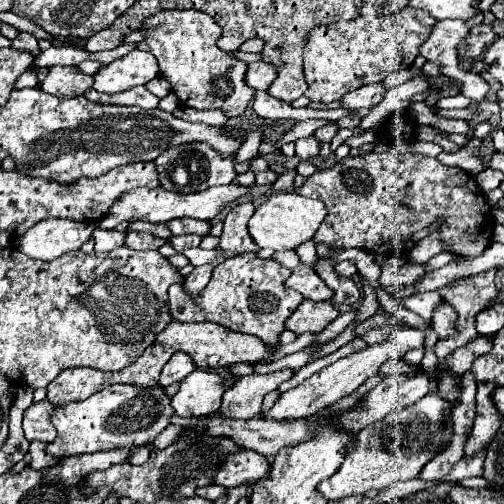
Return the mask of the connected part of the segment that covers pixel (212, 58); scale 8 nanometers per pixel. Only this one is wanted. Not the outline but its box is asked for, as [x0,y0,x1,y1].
[138,10,256,118]

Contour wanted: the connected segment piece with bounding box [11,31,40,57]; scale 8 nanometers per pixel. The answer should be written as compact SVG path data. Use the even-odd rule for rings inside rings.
M20 31L18 36L11 42L11 46L13 48L28 51L30 53L33 51L33 55L35 55L35 57L40 55L38 41L35 36L31 33Z

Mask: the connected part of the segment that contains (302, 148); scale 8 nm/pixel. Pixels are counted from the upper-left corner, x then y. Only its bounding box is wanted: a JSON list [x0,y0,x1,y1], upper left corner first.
[294,136,320,160]

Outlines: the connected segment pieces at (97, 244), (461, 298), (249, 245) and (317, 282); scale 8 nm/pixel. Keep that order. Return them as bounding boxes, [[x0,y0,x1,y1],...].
[[92,228,124,252],[436,270,498,362],[218,202,260,256],[284,264,334,302]]

